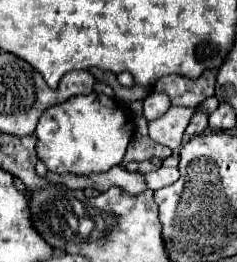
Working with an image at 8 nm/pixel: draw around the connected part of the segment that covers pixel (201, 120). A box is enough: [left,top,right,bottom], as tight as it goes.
[185,109,207,137]

